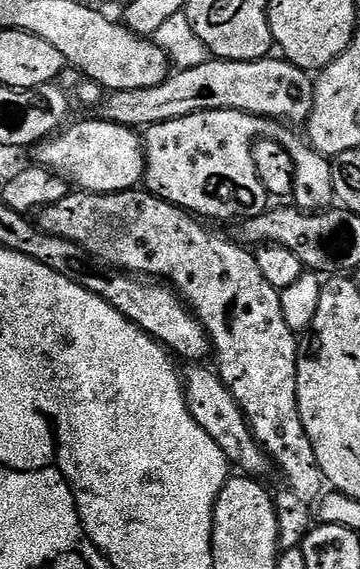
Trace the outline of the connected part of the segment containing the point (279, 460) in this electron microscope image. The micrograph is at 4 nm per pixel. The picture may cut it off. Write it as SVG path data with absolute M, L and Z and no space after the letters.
M142 188L125 190L119 194L71 192L64 196L64 200L56 200L56 204L48 204L43 210L37 211L36 221L44 232L80 243L106 265L116 266L119 270L145 276L150 280L165 280L185 298L186 305L201 320L210 337L212 358L218 361L218 377L246 413L252 432L258 443L265 448L271 463L282 473L282 487L278 494L276 490L279 547L282 550L301 547L306 531L311 529L315 521L316 507L322 501L324 479L318 467L316 452L312 452L312 440L308 440L308 432L304 432L298 411L296 380L300 342L298 346L294 339L297 338L295 330L288 328L284 320L284 308L280 308L281 293L272 288L268 280L264 280L254 254L233 237L225 238L222 234L205 230L201 226L203 223L189 210L173 206Z

